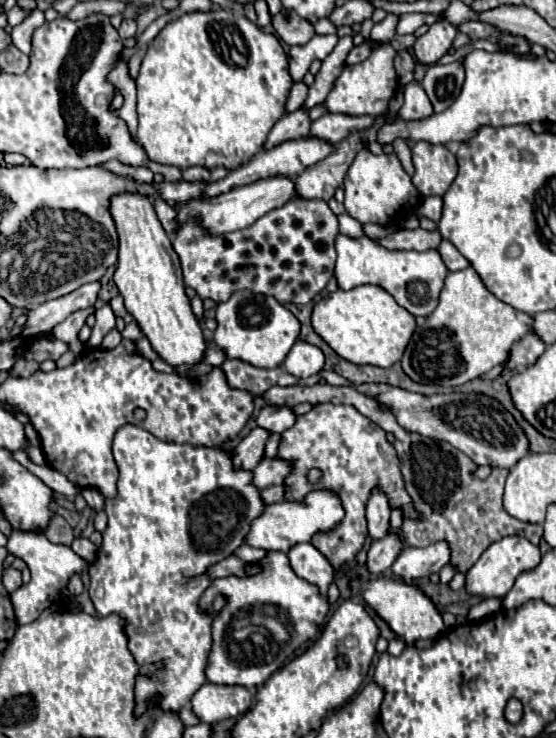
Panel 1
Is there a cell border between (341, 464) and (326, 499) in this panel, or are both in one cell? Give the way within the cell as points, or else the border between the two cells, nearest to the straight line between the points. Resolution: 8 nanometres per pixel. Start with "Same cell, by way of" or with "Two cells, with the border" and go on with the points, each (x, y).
Two cells, with the border (299, 501), (303, 500), (306, 493), (312, 492), (314, 489), (326, 488), (335, 490), (341, 497), (345, 509), (345, 517), (341, 523)

